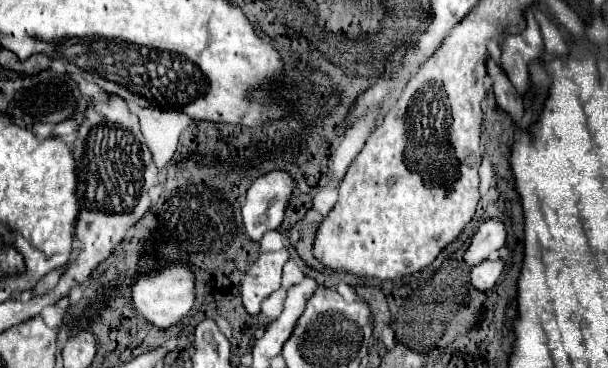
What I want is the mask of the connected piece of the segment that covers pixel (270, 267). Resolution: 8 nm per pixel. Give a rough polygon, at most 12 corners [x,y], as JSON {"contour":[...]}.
{"contour":[[289,251],[261,253],[241,285],[251,315],[279,289]]}

